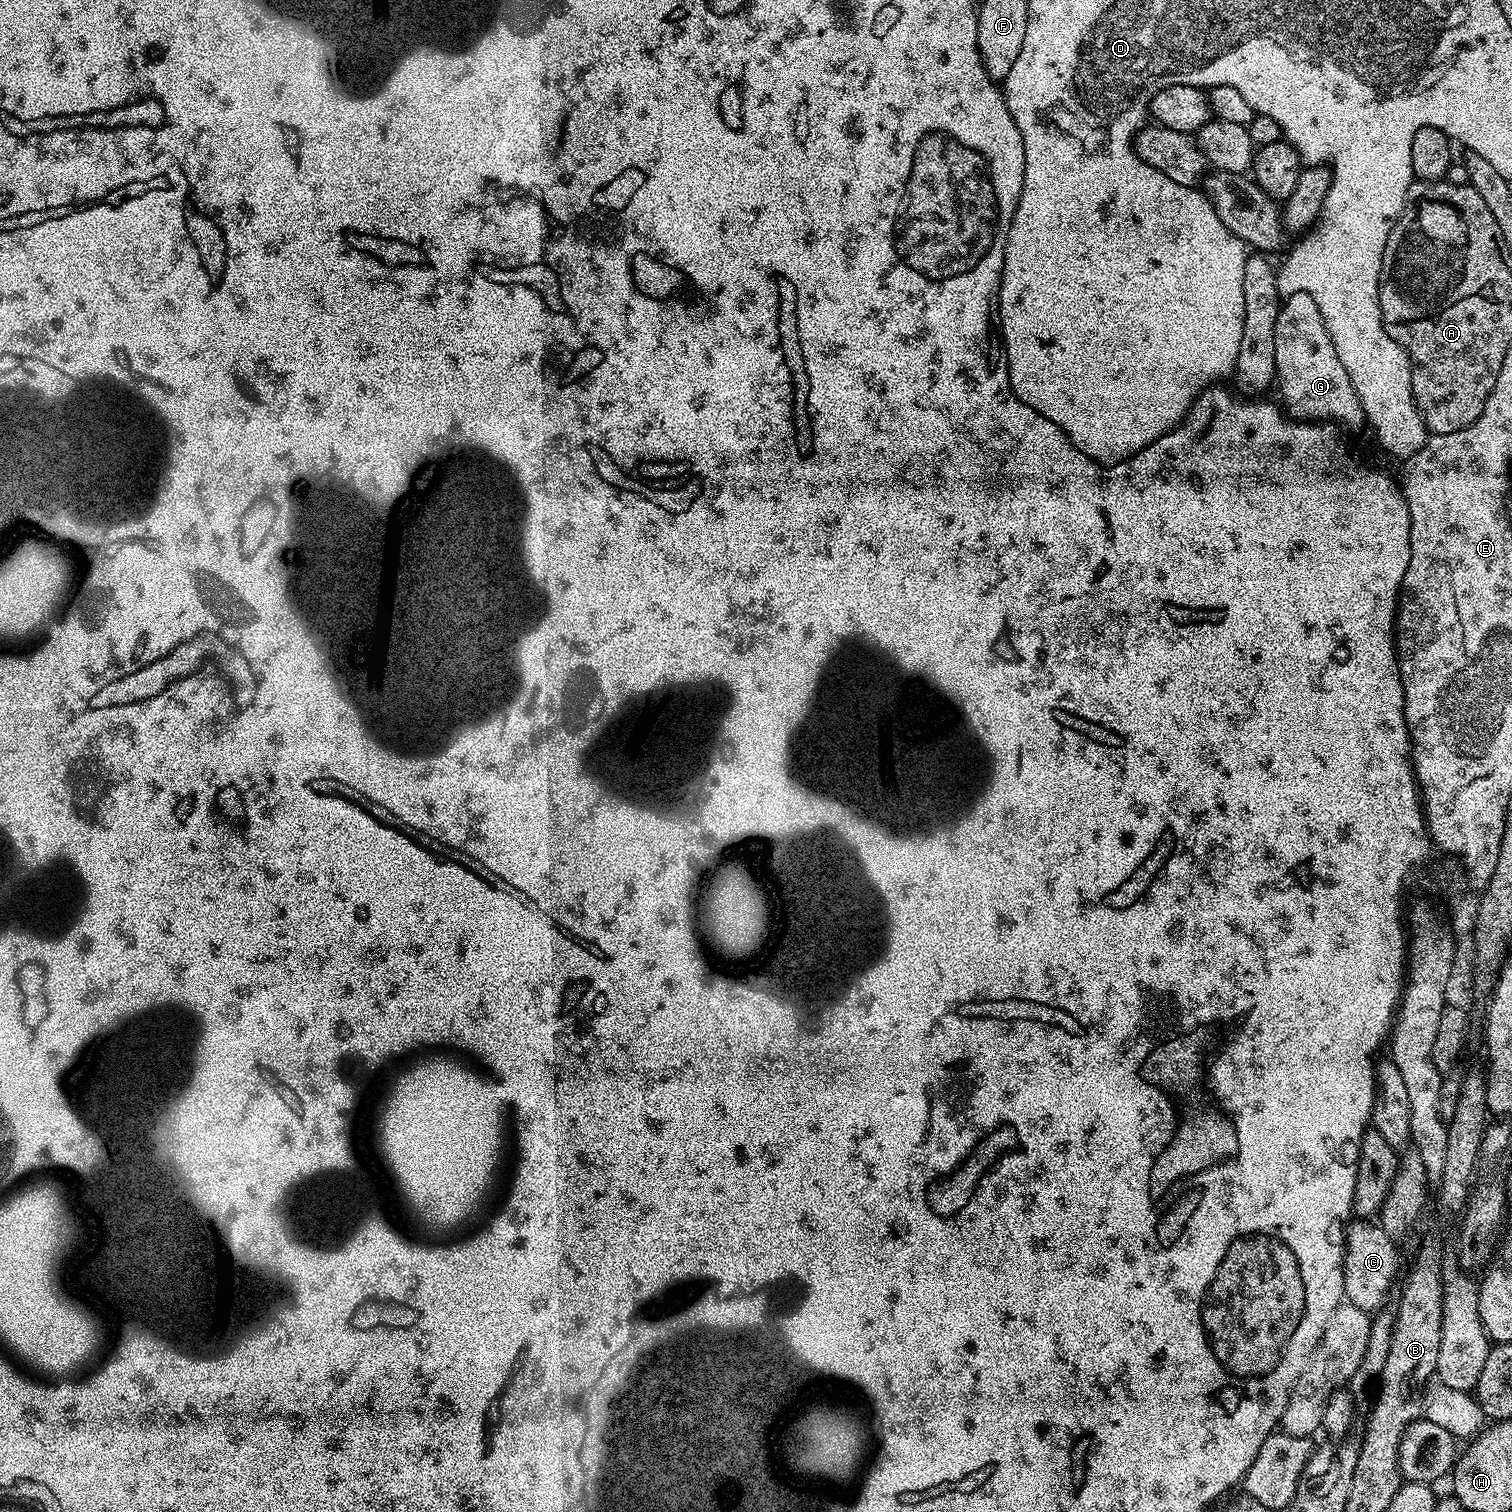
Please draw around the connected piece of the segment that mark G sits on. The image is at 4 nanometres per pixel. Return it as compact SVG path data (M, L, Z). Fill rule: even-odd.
M1299 292L1283 297L1278 326L1274 326L1274 362L1275 383L1278 388L1280 384L1279 399L1291 419L1335 422L1340 426L1364 420L1364 410L1358 402L1354 382L1350 374L1346 374L1346 366L1342 366L1338 350L1334 350L1334 342L1330 342L1322 314L1318 306L1314 306L1314 298L1310 298L1310 294Z

